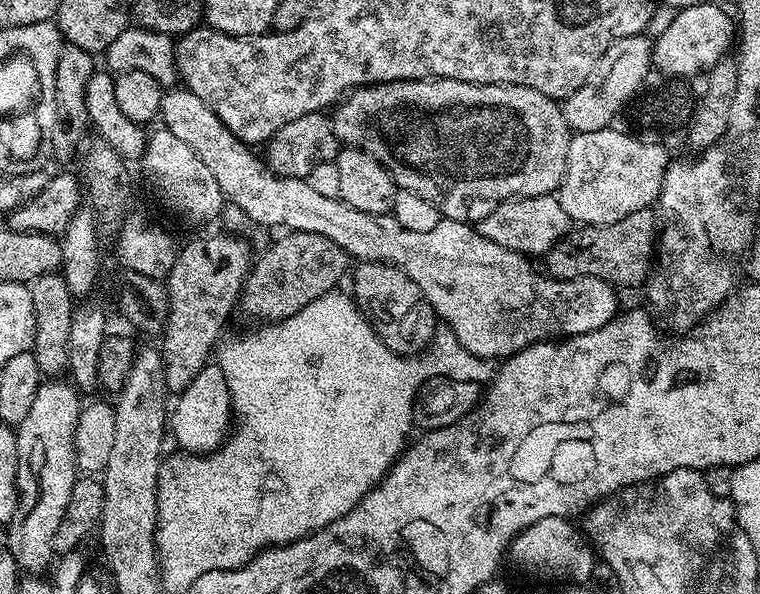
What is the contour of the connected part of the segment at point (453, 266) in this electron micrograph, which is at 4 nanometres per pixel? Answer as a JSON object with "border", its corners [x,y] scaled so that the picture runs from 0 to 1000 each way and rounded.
{"border":[[[226,145],[212,160],[208,202],[225,226],[239,232],[266,273],[271,273],[272,285],[282,293],[283,305],[291,315],[296,338],[303,340],[304,347],[307,343],[308,348],[317,350],[334,375],[354,377],[358,384],[368,384],[367,387],[424,394],[424,401],[434,401],[434,407],[445,412],[462,436],[464,431],[464,439],[496,438],[504,444],[521,446],[538,465],[545,481],[550,481],[561,508],[566,508],[566,515],[574,524],[575,534],[583,544],[584,539],[589,544],[588,557],[600,566],[603,576],[608,576],[608,582],[618,589],[618,596],[632,599],[639,608],[653,609],[675,599],[695,581],[709,579],[722,569],[746,569],[786,559],[813,530],[812,487],[792,468],[762,465],[754,471],[736,471],[714,456],[704,458],[700,453],[701,439],[689,426],[666,421],[653,407],[645,407],[622,379],[620,384],[620,375],[580,367],[576,380],[570,380],[567,387],[534,387],[514,360],[466,354],[445,333],[417,327],[408,316],[404,301],[393,303],[361,293],[353,285],[351,274],[343,264],[341,269],[328,244],[303,226],[303,219],[297,219],[295,207],[282,192],[282,185],[276,185],[276,178],[271,178],[266,165],[261,165],[261,158],[247,148]]]}

